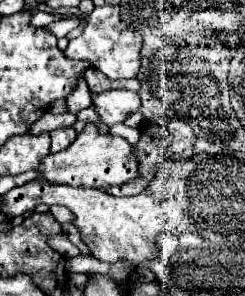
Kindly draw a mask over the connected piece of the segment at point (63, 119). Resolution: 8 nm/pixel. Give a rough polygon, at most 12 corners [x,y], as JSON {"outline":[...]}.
{"outline":[[45,112],[33,126],[31,134],[53,132],[73,126],[75,114]]}

